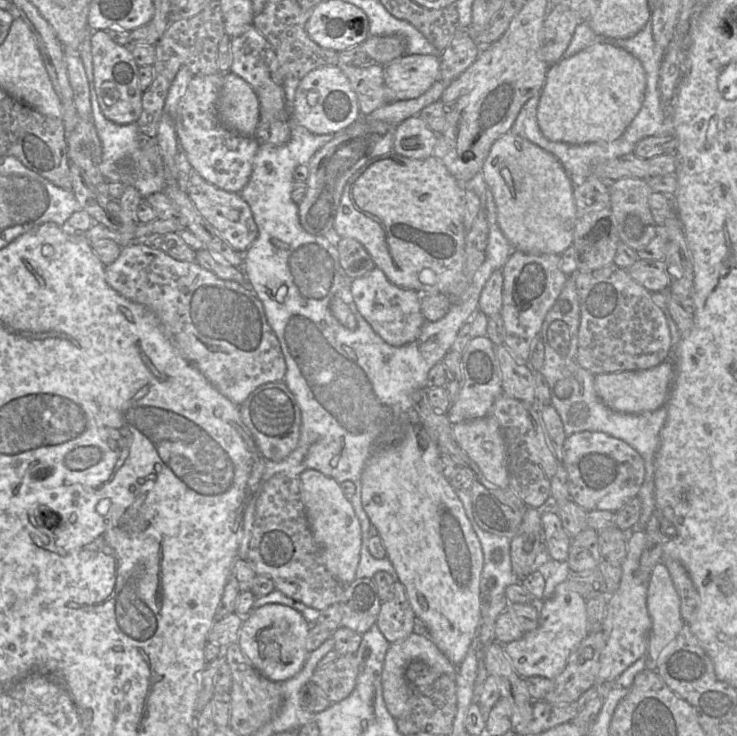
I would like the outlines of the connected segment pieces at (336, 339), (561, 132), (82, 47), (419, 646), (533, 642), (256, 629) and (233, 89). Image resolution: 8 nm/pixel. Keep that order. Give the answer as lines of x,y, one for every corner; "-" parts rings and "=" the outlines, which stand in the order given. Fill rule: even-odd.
288,77
284,83
285,98
290,118
291,135
283,145
259,145
249,182
240,192
241,197
250,206
253,218
258,227
258,236
248,250
243,254
242,270
246,276
247,285
261,300
264,311
281,346
286,363
284,383
295,397
301,411
301,428
296,448
282,461
265,460
265,470
256,490
250,497
248,507
244,514
244,527
242,530
238,558
248,559
249,543
253,535
256,516
256,503
263,491
265,483
275,474
282,473
289,477
299,477
306,469
318,470
338,483
351,481
356,491
350,502
361,524
362,546
360,560
356,570
356,578
373,579
379,571
388,572
396,580
396,572
388,558
376,559
368,550
368,533
371,522
362,507
361,502
361,476
364,467
372,452
380,444
393,444
400,438
401,430
409,427
413,419
411,409
411,396
414,391
426,387
426,380
430,369
442,362
444,356
451,350
453,342
461,326
469,322
478,309
480,294
492,273
502,269
514,252
514,247
501,231
497,222
497,208
494,196
490,189
486,192
486,215
488,219
489,237
485,260
474,274
471,283
458,301
451,304
447,314
438,321
425,322
418,338
403,346
391,346
379,337
369,323
359,313
354,300
349,309
355,316
357,326
350,330
340,324
332,315
329,304
335,296
341,297
341,290
347,283
347,274
339,263
336,245
325,236
315,236
307,233
300,224
298,205
292,200
292,186
295,182
293,173
300,165
307,165
314,154
328,142
347,131
344,129
334,134
318,135
299,125
293,117
293,103
300,79
=
595,43
548,67
539,94
538,125
543,135
555,142
612,142
623,135
638,114
645,90
645,71
635,56
608,43
=
91,29
87,31
87,35
79,45
78,53
83,62
88,78
93,123
95,125
102,147
102,159
99,164
100,172
108,181
119,181
124,185
133,185
141,194
143,199
151,194
163,192
166,185
166,167
164,165
163,157
159,151
159,147
155,141
155,138
153,139
144,135
135,123
120,125
107,119
100,109
94,89
94,75
91,64
92,32
94,31
-
150,141
152,141
152,144
-
124,158
130,158
136,167
135,171
129,175
122,174
118,169
118,162
=
413,631
409,636
401,641
391,643
385,655
382,670
382,691
383,698
388,712
395,718
406,716
410,711
410,699
414,695
413,688
406,678
406,669
413,661
421,661
446,674
455,678
456,666
439,650
439,648
427,637
=
566,580
555,587
551,597
539,603
537,628
525,633
522,638
503,645
519,676
541,676
554,680
562,673
571,653
589,633
585,601
570,588
=
267,604
253,609
243,617
237,644
260,673
273,682
282,683
294,677
308,657
306,640
310,625
302,614
292,607
=
231,72
224,77
219,97
219,117
233,132
255,136
260,121
259,98
248,82

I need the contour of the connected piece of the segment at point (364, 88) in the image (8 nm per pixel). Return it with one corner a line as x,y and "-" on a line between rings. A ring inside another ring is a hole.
374,64
360,68
348,65
340,68
357,95
361,116
394,102
394,97
386,84
385,66

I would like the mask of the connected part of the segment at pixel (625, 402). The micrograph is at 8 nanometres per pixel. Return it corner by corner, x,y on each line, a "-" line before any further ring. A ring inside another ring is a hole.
669,359
648,370
629,370
595,375
595,389
602,401
614,411
640,414
654,411
666,400
673,364

